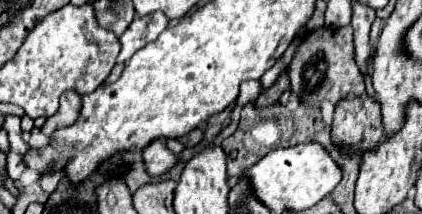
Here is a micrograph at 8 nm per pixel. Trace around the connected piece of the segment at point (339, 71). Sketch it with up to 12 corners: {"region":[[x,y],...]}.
{"region":[[352,27],[298,45],[290,91],[304,107],[364,93]]}

